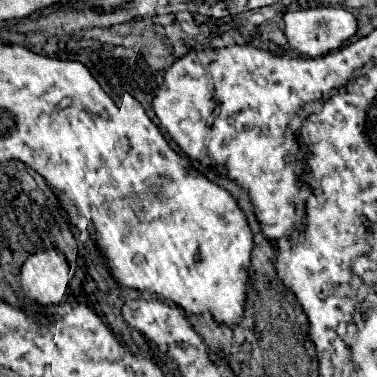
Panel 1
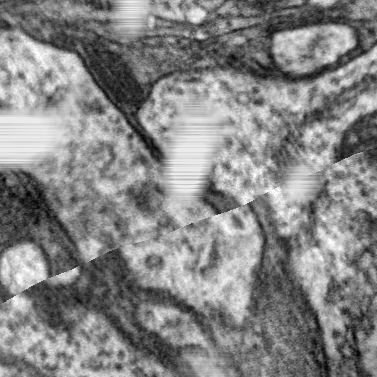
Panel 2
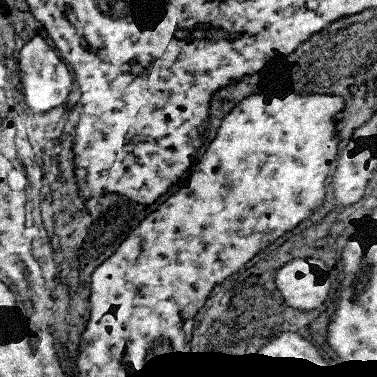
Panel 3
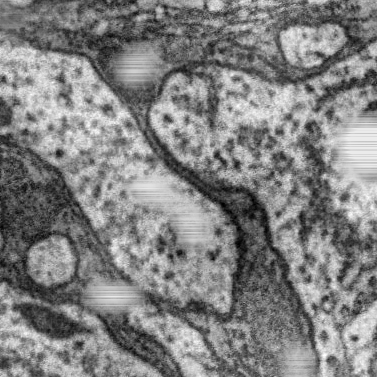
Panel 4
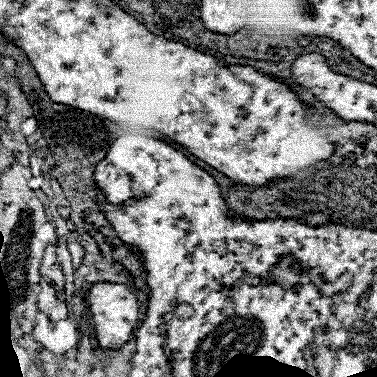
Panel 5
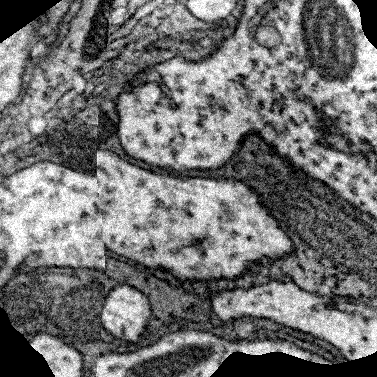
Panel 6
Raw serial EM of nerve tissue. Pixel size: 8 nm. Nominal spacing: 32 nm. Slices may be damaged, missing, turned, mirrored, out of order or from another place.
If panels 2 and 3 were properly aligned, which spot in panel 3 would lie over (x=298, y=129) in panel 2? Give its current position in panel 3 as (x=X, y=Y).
(x=118, y=66)

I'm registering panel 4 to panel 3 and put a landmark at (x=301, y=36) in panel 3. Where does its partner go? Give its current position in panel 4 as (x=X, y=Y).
(x=295, y=290)

